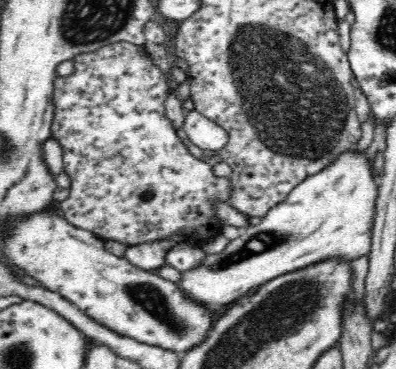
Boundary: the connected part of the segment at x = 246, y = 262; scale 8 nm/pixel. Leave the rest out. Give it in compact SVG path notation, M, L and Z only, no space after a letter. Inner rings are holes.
M352 150L341 153L332 165L299 183L282 203L270 208L260 223L248 226L242 235L229 240L220 253L207 254L198 267L182 271L176 285L184 292L184 296L194 300L196 304L206 306L208 312L211 312L214 307L234 303L254 287L260 287L284 273L308 267L316 261L330 257L362 257L371 250L370 227L375 215L378 186L364 155Z

